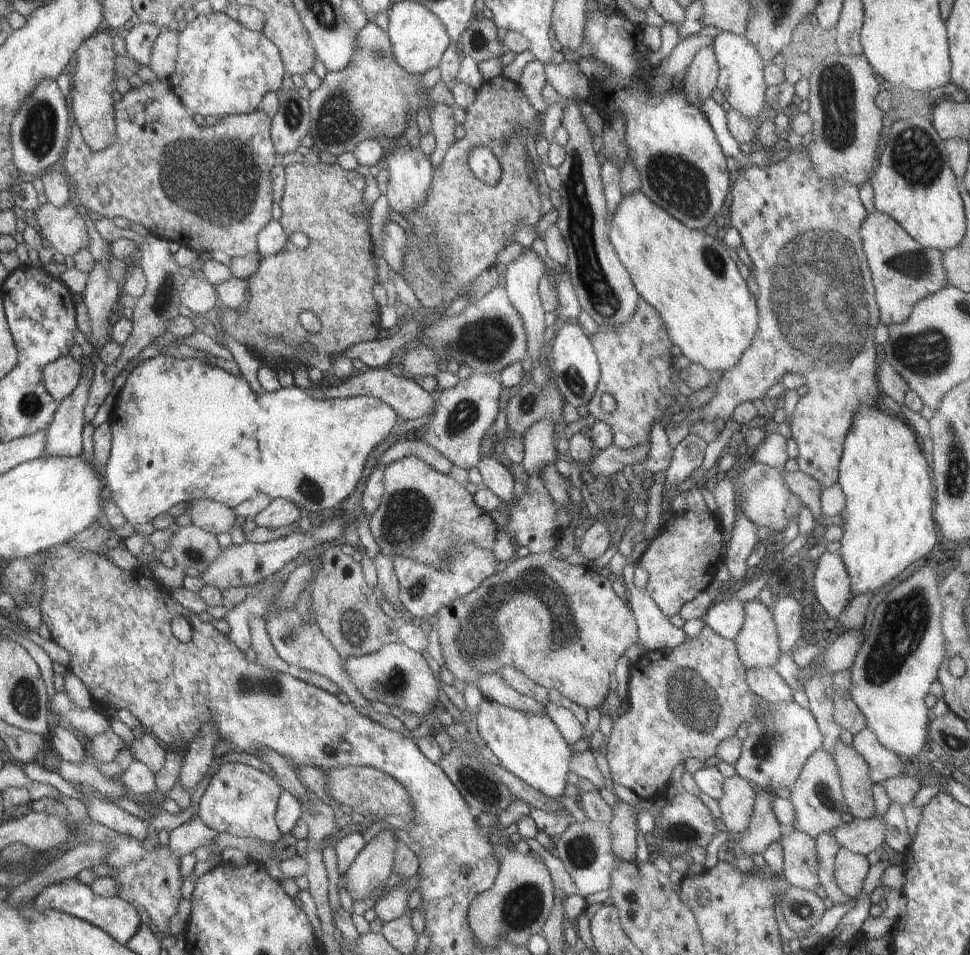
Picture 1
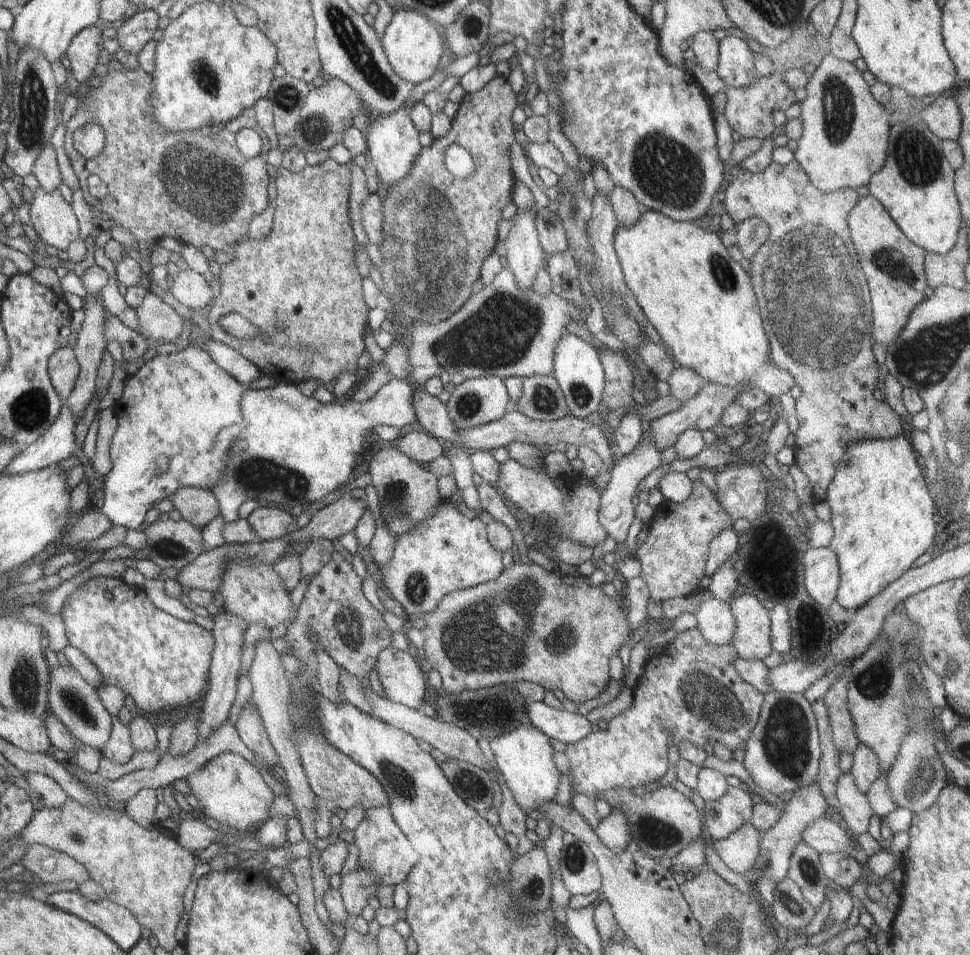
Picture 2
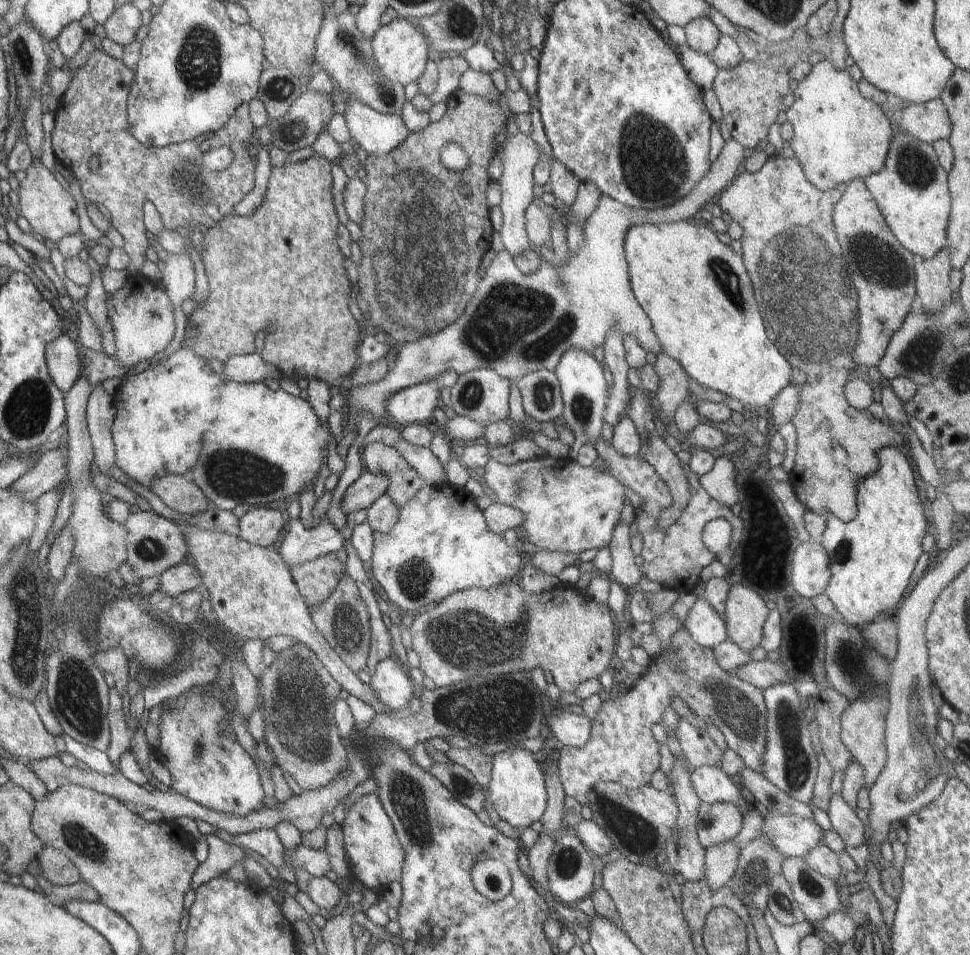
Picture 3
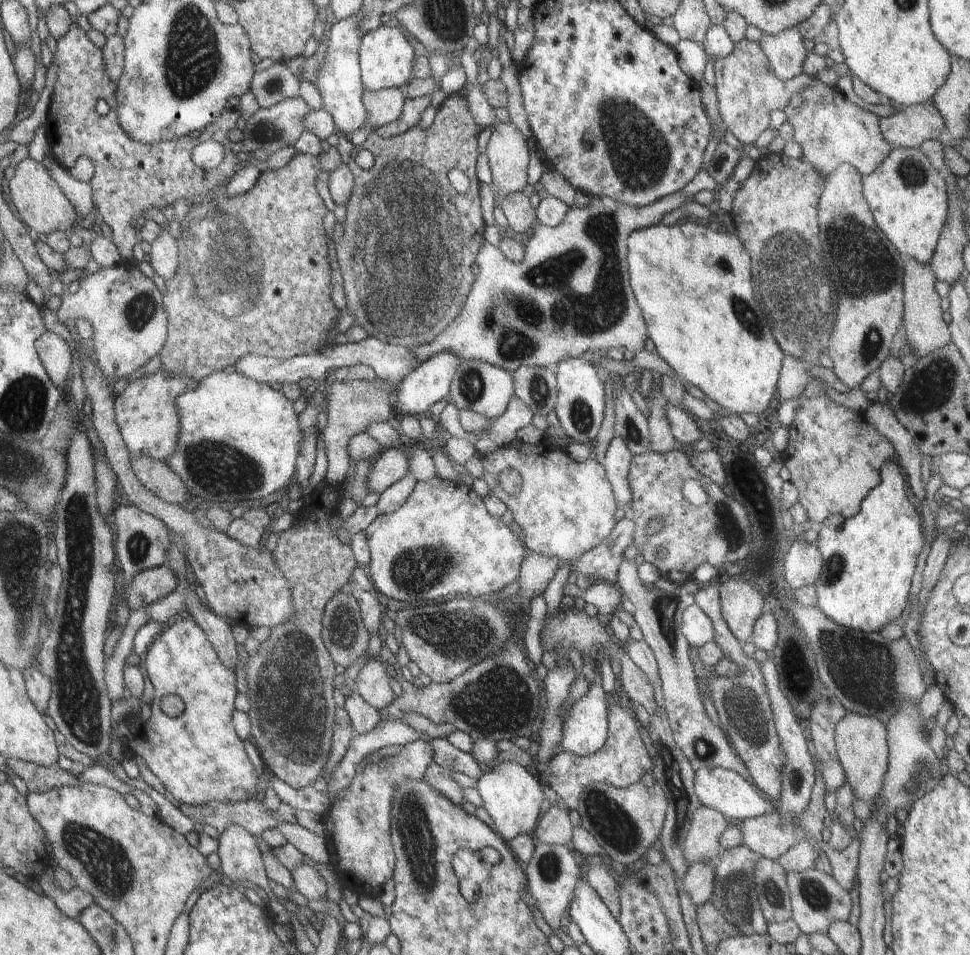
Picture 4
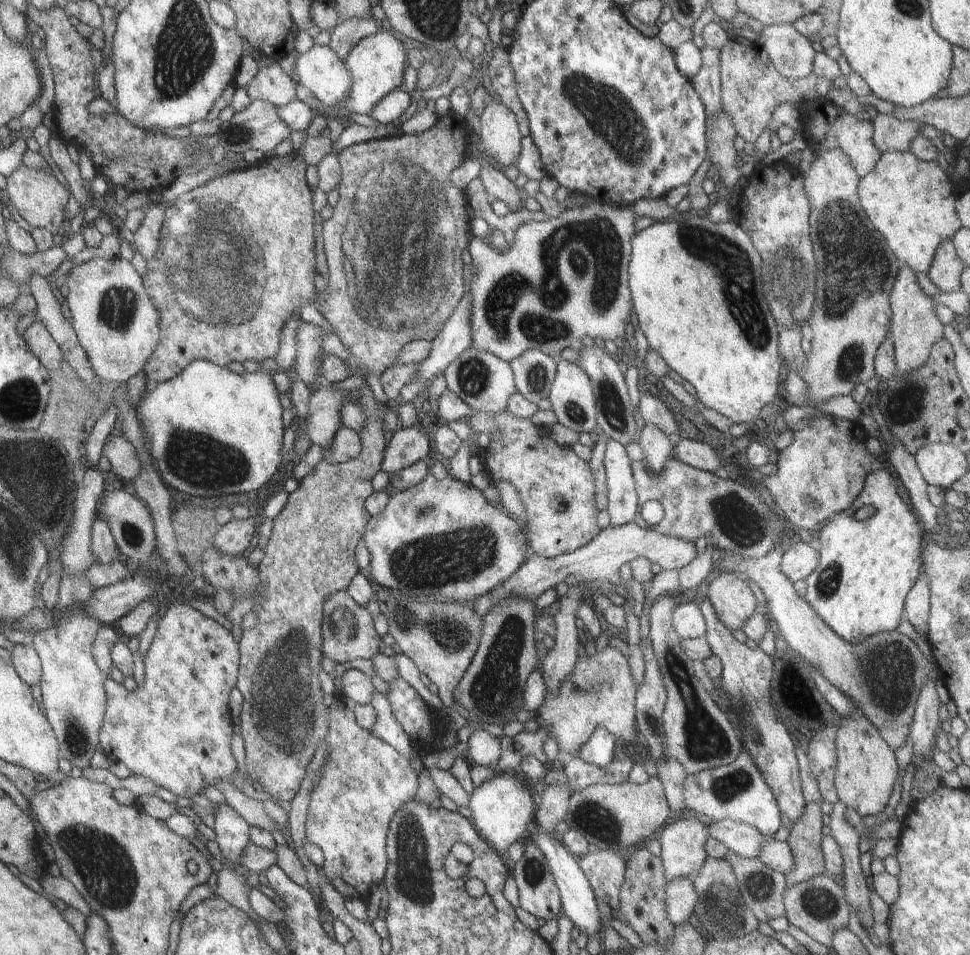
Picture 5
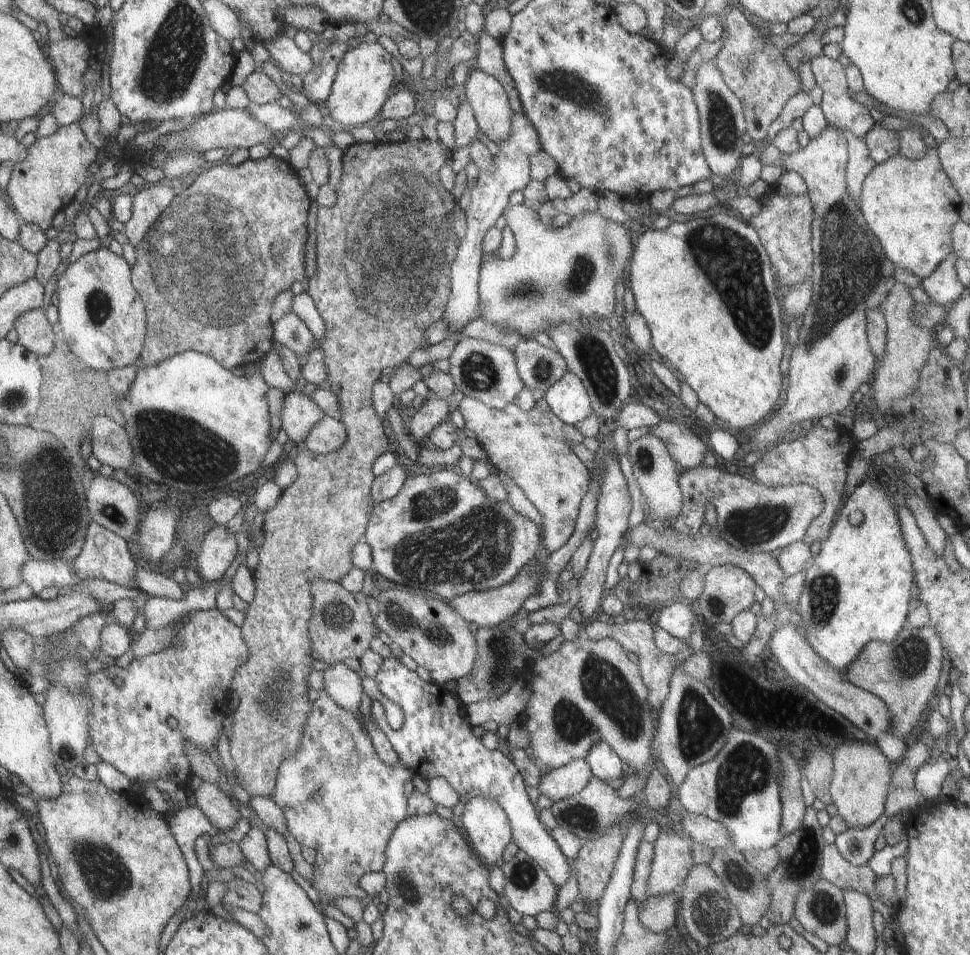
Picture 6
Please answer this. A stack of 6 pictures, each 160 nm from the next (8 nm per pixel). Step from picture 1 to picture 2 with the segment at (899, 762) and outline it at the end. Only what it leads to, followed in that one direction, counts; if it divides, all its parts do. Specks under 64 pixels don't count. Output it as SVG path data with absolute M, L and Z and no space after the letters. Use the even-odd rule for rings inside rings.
M860 743L853 752L853 772L856 786L866 794L875 780L884 777L879 760L872 749Z

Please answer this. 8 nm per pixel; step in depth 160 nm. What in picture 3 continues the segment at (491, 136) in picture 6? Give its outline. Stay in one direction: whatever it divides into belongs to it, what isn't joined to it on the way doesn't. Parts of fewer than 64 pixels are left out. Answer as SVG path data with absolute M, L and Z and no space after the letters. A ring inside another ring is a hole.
M524 133L510 134L510 138L504 141L504 151L499 153L504 166L504 174L498 181L501 190L500 210L503 214L503 224L498 231L500 238L513 257L521 255L525 250L532 247L530 239L526 232L525 212L533 203L534 197L534 179L533 170L539 161L540 149L537 142L534 142L530 135Z

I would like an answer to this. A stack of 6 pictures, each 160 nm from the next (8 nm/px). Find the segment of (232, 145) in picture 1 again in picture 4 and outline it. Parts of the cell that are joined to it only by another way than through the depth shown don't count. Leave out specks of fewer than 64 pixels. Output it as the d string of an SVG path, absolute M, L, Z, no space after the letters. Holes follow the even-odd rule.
M71 23L69 31L57 40L57 52L53 56L52 64L58 65L58 78L55 82L54 92L51 96L49 105L46 132L48 136L49 150L54 154L54 160L60 163L66 170L74 166L75 160L80 156L87 156L94 163L95 173L89 182L92 187L92 198L95 206L98 208L102 218L110 228L112 228L112 242L116 245L123 262L126 264L135 264L137 261L133 258L134 246L139 242L140 237L138 230L134 229L130 220L137 219L142 216L149 208L157 207L166 208L180 200L180 198L188 199L190 204L200 205L210 202L207 198L208 194L218 188L218 186L226 186L235 178L237 171L241 165L236 153L230 149L230 139L228 134L230 130L236 128L238 120L240 120L241 102L239 98L230 97L222 114L208 126L193 136L186 135L179 139L164 141L155 145L145 145L144 143L132 140L119 125L117 115L117 86L107 73L102 49L98 48L77 23ZM98 100L106 100L110 106L110 112L106 116L101 116L96 111L96 103ZM214 139L225 148L224 162L213 171L202 170L198 168L191 159L191 152L194 146L202 141Z

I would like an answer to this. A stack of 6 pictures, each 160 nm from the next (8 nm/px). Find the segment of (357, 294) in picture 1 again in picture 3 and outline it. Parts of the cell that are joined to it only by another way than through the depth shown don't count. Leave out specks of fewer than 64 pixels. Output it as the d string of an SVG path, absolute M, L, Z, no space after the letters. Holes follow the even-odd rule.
M315 154L306 161L286 162L282 167L273 166L264 202L254 211L254 214L247 217L241 217L238 214L227 216L219 223L220 225L216 225L213 230L208 232L208 234L212 234L212 238L208 238L208 252L200 257L204 258L203 265L209 281L210 295L207 304L202 307L199 306L199 308L197 305L190 318L187 318L185 340L182 342L182 346L192 349L198 356L205 358L205 361L216 360L223 363L232 355L251 355L256 352L254 346L256 334L261 330L271 330L259 356L268 364L274 365L283 376L296 381L302 378L315 378L326 384L337 384L338 378L352 374L356 366L360 364L357 350L363 335L361 324L352 317L348 307L351 285L346 275L346 269L344 269L345 256L340 251L336 241L337 228L340 222L336 211L334 211L332 175L330 174L332 165L328 159Z

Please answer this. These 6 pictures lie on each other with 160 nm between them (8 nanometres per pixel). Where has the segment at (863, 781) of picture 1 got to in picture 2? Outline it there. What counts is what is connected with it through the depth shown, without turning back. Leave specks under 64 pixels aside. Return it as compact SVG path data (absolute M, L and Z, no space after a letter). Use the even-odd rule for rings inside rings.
M852 771L841 772L835 788L840 808L836 818L843 818L848 832L858 837L875 828L875 815L866 795L856 786Z

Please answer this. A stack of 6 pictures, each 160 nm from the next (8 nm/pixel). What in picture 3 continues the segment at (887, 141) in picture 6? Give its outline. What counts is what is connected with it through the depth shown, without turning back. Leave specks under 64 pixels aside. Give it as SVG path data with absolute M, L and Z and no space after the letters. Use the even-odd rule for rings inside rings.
M938 98L922 104L910 104L901 112L897 128L932 144L949 138L951 120L943 102Z

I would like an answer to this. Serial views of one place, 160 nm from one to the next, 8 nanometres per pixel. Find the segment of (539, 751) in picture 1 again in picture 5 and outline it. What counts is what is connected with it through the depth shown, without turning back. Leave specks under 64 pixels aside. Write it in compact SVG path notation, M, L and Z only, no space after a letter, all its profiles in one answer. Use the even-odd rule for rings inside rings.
M516 773L512 776L486 777L481 785L474 787L470 795L468 807L472 810L473 825L480 836L498 853L507 851L513 842L521 841L534 822L536 804L518 777Z

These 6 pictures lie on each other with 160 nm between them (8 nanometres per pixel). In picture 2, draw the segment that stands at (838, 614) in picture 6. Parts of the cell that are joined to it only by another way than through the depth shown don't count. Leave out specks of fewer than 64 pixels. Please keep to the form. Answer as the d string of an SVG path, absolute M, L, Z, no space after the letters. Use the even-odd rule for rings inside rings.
M904 435L853 442L844 451L827 488L825 500L831 506L830 523L834 531L830 547L836 553L840 569L836 602L849 613L864 606L868 599L898 580L928 548L936 549L939 545L939 533L936 533L932 519L938 510L938 500L933 488L926 487L922 470L912 451L913 446Z

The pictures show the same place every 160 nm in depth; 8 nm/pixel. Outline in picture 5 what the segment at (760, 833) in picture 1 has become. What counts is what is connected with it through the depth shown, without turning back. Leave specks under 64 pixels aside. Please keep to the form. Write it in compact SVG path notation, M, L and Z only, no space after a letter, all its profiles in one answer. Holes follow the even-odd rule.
M678 877L667 884L665 909L669 921L678 927L685 923L695 912L699 894L695 889L693 877Z

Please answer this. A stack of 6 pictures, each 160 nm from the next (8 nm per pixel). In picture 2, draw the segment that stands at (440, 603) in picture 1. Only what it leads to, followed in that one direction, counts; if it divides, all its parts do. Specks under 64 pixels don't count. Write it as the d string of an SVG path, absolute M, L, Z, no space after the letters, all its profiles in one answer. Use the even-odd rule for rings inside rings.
M445 501L439 510L396 538L393 557L380 568L390 596L400 602L406 617L428 616L452 591L496 580L504 570L502 553L487 539L487 526L480 518L467 518Z

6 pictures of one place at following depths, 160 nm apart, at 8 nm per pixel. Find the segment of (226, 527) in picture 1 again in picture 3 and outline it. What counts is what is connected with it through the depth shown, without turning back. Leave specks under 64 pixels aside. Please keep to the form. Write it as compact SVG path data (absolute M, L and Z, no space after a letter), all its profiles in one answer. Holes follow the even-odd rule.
M165 474L155 479L151 490L166 506L182 515L203 513L211 505L196 483L184 475Z

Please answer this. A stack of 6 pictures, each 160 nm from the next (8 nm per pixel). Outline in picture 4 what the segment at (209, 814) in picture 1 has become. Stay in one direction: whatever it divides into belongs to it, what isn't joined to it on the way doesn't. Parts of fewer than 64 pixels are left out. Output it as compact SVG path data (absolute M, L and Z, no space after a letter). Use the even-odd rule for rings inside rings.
M188 614L176 618L164 627L156 636L144 657L146 668L154 687L154 699L151 703L151 717L148 722L138 718L136 724L125 724L121 721L116 733L122 746L125 742L132 748L129 757L140 756L148 768L164 784L166 792L174 796L180 803L202 806L210 802L241 803L254 800L258 789L256 784L263 784L262 778L256 774L254 765L244 750L243 741L236 735L232 723L234 699L236 698L236 675L234 670L225 667L212 648L204 631ZM168 694L180 696L185 704L185 710L179 717L170 717L160 709L160 700Z

